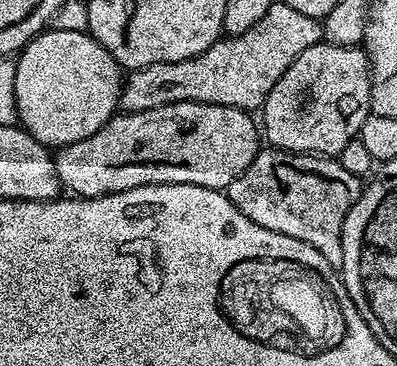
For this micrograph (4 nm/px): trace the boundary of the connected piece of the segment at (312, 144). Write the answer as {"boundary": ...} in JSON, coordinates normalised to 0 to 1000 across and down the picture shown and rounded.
{"boundary":[[[811,117],[773,128],[723,194],[683,238],[668,284],[652,309],[662,344],[662,374],[693,407],[720,407],[725,418],[786,418],[801,429],[846,432],[879,393],[902,383],[909,350],[935,306],[929,295],[929,150],[917,131],[894,123],[834,123]]]}

